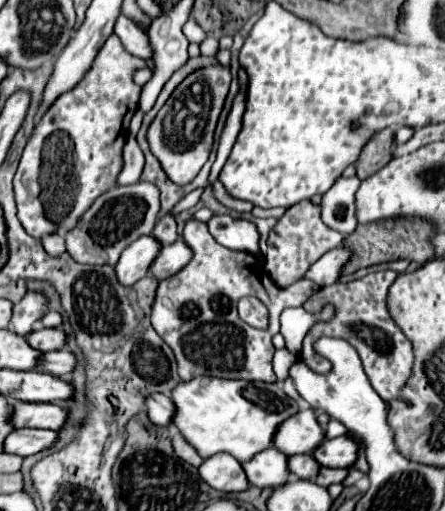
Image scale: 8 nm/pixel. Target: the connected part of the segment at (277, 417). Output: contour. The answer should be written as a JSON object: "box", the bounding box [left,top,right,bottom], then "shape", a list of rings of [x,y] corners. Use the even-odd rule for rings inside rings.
{"box":[170,375,304,463],"shape":[[[204,375],[188,383],[180,383],[172,391],[170,397],[176,403],[174,425],[204,459],[216,453],[230,453],[240,463],[246,463],[246,459],[252,459],[258,451],[274,445],[274,431],[278,431],[278,423],[282,423],[282,419],[290,419],[290,415],[304,409],[302,401],[288,397],[278,383],[252,385],[252,401],[244,397],[246,387],[246,381]]]}

